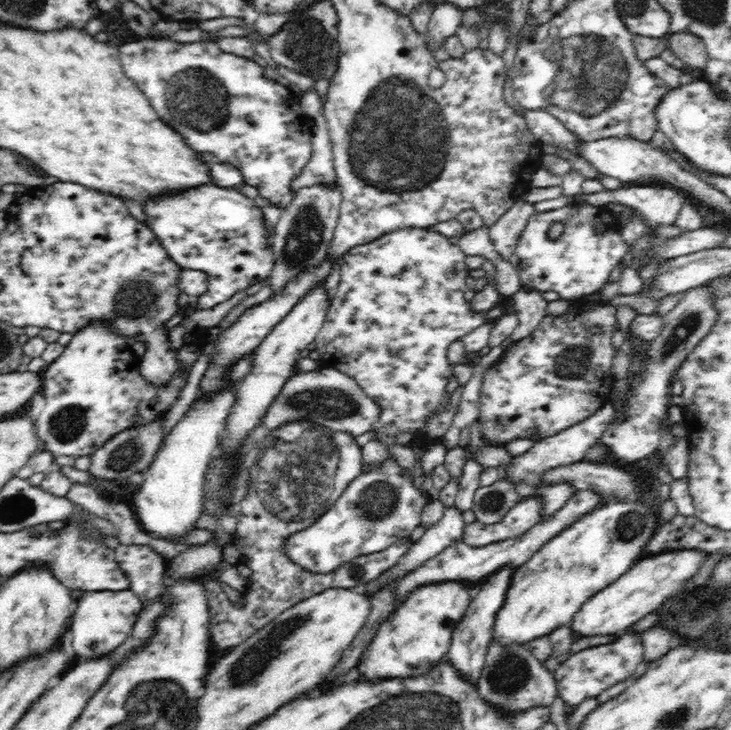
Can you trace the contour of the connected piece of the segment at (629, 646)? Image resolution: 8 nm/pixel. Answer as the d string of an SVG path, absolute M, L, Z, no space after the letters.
M624 631L621 636L611 636L601 645L581 650L572 654L564 663L555 670L557 694L564 700L567 707L577 706L586 698L594 698L602 694L606 688L624 682L628 676L634 674L638 664L644 660L644 647L642 637L638 633Z

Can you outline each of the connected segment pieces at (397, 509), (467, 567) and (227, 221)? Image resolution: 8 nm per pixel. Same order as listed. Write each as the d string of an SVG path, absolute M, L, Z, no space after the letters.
M395 459L382 461L376 466L365 468L315 521L308 523L289 536L284 542L284 553L302 569L314 573L335 571L341 564L352 561L362 555L380 552L388 546L396 544L399 538L410 537L414 528L421 525L422 510L430 502L424 492L420 492L412 483L410 472L403 470Z
M592 490L577 491L576 494L566 502L564 509L556 512L550 519L534 525L530 530L527 530L524 534L521 534L516 538L476 548L464 543L462 538L455 540L454 543L447 546L440 554L433 556L432 559L424 562L424 564L421 564L417 569L414 569L411 573L408 573L398 580L397 584L394 586L394 597L396 597L396 602L402 602L402 600L404 600L404 598L406 598L406 596L408 596L416 587L428 583L462 581L468 584L478 584L503 566L514 565L518 568L529 558L532 558L532 555L537 550L540 550L540 547L545 542L553 539L569 524L576 522L576 520L582 518L584 514L590 514L590 512L594 512L596 508L600 508L599 506L602 501L603 497Z
M211 185L195 186L176 194L163 194L143 202L145 224L159 238L171 259L182 269L199 270L209 277L204 294L197 296L196 310L214 308L238 290L270 276L274 266L272 230L265 228L263 212L253 199L237 189Z

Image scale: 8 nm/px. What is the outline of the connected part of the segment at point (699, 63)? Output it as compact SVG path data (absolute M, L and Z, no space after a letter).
M678 32L678 34L669 34L666 36L666 43L669 49L686 66L692 68L704 68L708 60L703 41L690 32Z

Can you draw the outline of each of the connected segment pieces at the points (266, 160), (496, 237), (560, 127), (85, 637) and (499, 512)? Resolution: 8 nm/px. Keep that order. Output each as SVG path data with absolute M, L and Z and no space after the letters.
M144 36L143 40L136 42L124 43L117 48L119 52L120 62L124 74L138 86L146 98L150 100L152 108L158 112L158 116L162 120L168 120L168 124L178 130L178 134L182 134L182 138L186 138L186 144L194 150L198 150L200 153L209 152L216 156L216 160L219 163L228 163L235 166L240 172L244 184L250 184L255 186L259 192L259 196L266 198L270 205L278 207L280 210L286 208L292 198L294 198L295 192L291 189L291 183L300 176L302 169L308 164L308 161L312 156L311 136L313 121L311 121L308 115L305 115L301 111L299 103L299 93L293 92L290 88L278 83L275 80L264 77L263 67L258 65L252 59L242 57L240 55L224 52L216 42L192 42L192 44L180 44L175 42L170 37L152 37Z
M519 199L489 227L490 241L504 260L509 261L514 254L521 232L534 213L534 203Z
M544 108L525 109L523 117L540 144L570 149L572 153L581 156L579 150L577 150L577 136L570 132L562 122L558 121L558 118L554 117L552 113Z
M132 589L84 591L71 616L71 647L76 660L102 658L114 652L130 635L143 604Z
M496 481L490 486L478 487L474 493L472 512L482 524L501 522L504 516L524 498L511 481Z

